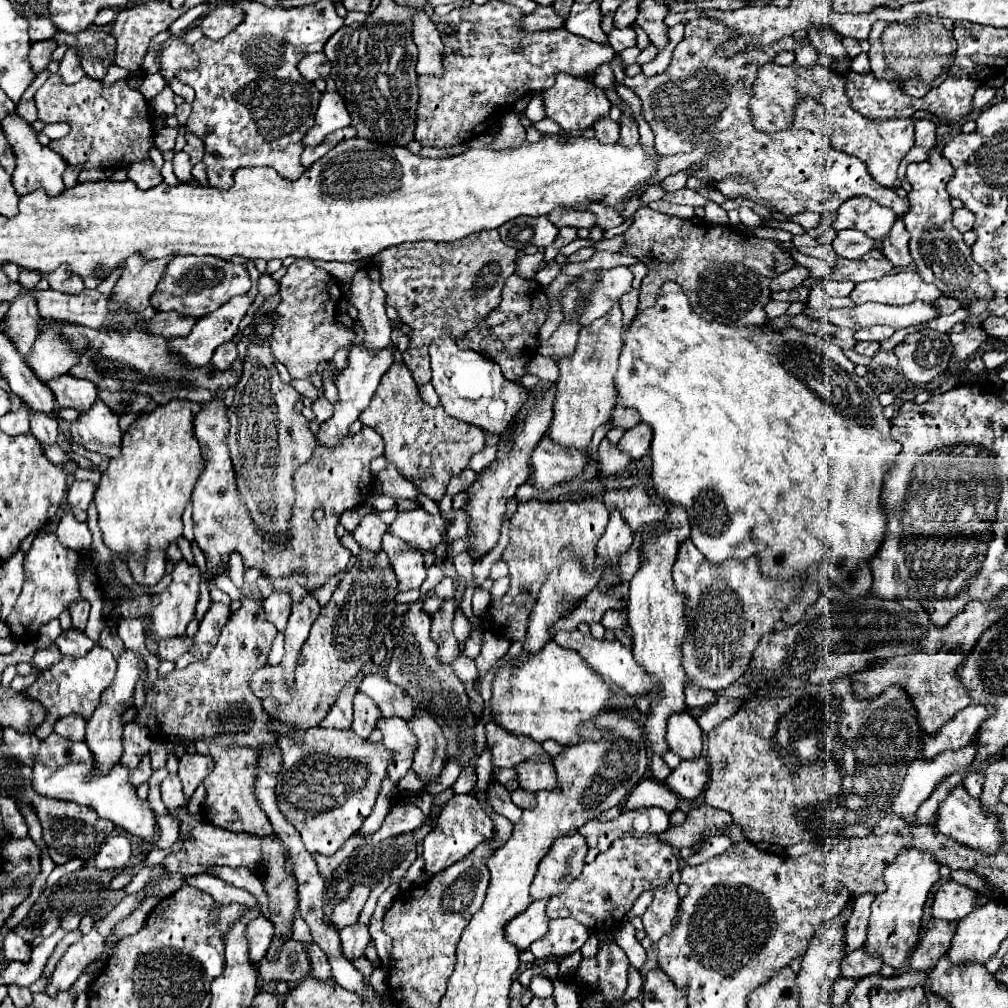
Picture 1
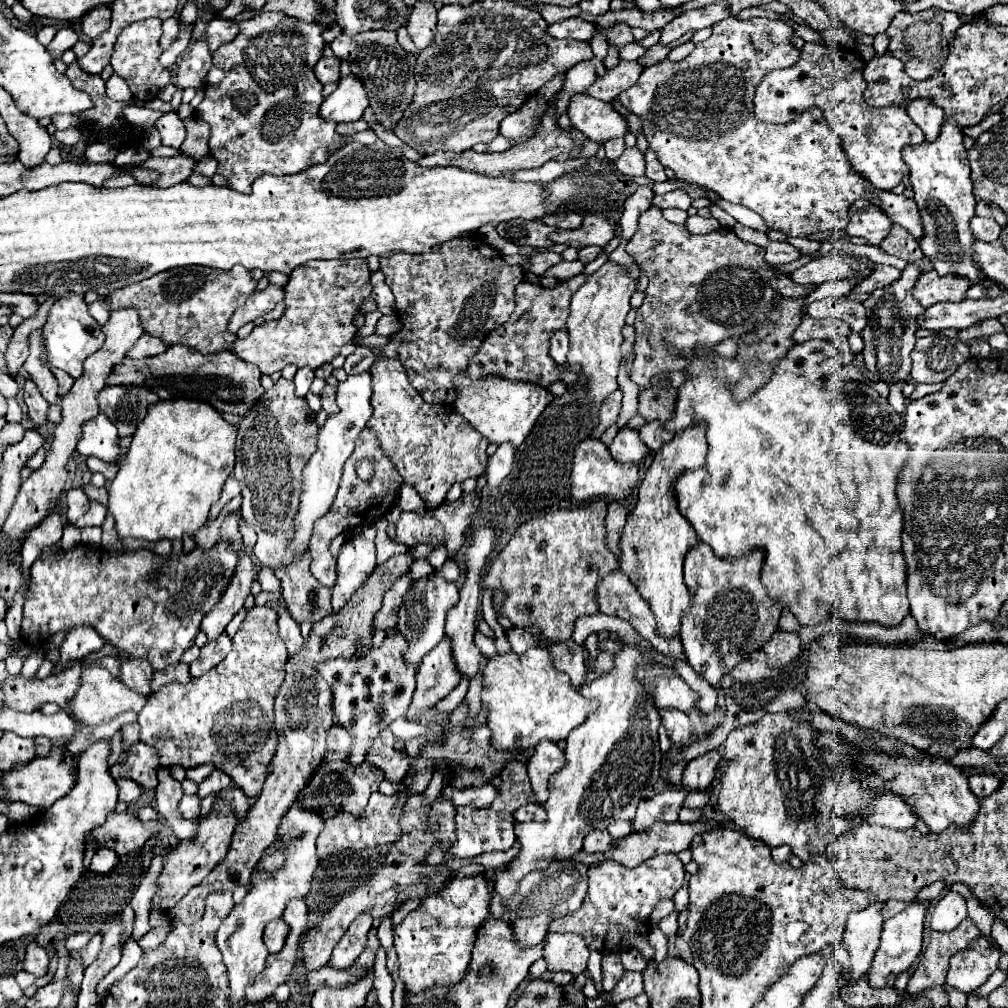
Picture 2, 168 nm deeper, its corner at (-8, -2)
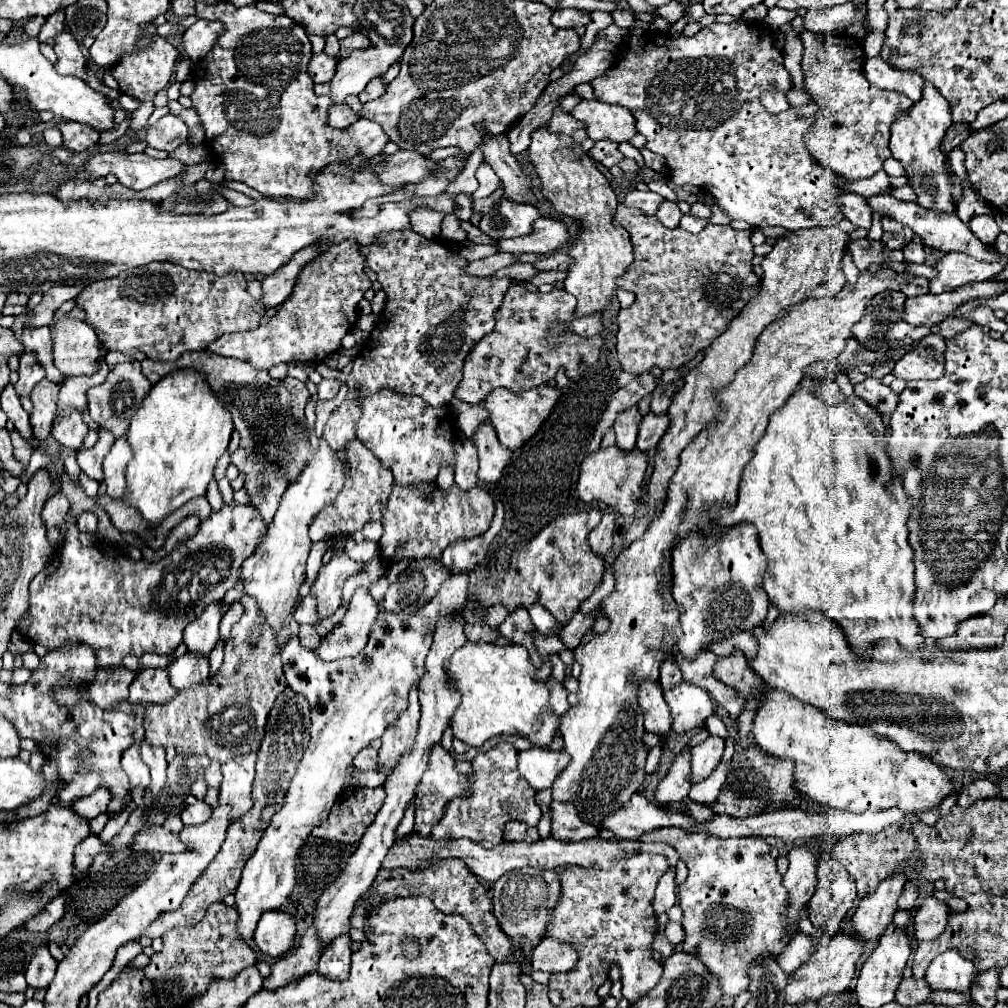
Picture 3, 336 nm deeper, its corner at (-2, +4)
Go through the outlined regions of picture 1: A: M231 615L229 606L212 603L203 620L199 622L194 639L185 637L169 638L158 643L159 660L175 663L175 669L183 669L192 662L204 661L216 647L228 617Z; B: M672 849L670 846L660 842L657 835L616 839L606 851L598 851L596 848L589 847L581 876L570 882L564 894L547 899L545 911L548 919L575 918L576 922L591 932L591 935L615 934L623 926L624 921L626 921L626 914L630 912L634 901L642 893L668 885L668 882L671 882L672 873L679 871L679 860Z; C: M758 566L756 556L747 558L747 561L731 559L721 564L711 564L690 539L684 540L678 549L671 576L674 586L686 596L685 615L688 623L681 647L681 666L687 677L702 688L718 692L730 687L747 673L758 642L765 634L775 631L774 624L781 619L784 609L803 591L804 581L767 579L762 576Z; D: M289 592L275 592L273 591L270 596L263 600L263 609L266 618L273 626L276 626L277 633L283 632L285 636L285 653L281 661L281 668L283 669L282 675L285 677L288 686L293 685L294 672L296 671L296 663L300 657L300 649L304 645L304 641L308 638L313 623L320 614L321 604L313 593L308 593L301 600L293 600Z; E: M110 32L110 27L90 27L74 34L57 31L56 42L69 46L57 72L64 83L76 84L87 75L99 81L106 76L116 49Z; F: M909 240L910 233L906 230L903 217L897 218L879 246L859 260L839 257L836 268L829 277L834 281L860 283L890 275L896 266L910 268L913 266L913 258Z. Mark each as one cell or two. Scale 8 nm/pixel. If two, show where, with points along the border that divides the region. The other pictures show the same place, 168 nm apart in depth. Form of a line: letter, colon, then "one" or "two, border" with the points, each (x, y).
A: two, border (193, 639), (185, 652), (175, 663)
B: one
C: one
D: two, border (293, 600), (288, 605), (289, 614), (283, 631)
E: two, border (69, 47), (74, 45), (77, 48), (80, 65), (87, 74)
F: two, border (879, 245), (883, 255), (895, 266)

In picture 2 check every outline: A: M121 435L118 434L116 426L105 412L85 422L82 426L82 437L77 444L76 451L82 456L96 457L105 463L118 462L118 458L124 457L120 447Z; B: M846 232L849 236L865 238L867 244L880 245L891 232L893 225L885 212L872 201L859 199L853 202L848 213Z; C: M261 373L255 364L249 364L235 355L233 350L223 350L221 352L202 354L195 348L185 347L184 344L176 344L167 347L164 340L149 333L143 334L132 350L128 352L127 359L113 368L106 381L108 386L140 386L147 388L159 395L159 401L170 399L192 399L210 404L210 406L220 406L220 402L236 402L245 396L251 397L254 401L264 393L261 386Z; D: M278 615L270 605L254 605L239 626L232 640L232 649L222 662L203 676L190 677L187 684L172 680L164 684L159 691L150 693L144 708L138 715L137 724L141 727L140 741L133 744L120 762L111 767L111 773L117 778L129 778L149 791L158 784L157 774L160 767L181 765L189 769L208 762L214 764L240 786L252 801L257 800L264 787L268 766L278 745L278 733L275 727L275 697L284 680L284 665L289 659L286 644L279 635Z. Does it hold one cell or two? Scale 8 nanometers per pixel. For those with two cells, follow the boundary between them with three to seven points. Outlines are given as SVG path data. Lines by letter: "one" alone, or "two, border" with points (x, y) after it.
A: one
B: one
C: two, border (167, 348), (158, 354), (145, 358), (127, 359)
D: two, border (140, 741), (147, 743), (153, 749), (162, 765)

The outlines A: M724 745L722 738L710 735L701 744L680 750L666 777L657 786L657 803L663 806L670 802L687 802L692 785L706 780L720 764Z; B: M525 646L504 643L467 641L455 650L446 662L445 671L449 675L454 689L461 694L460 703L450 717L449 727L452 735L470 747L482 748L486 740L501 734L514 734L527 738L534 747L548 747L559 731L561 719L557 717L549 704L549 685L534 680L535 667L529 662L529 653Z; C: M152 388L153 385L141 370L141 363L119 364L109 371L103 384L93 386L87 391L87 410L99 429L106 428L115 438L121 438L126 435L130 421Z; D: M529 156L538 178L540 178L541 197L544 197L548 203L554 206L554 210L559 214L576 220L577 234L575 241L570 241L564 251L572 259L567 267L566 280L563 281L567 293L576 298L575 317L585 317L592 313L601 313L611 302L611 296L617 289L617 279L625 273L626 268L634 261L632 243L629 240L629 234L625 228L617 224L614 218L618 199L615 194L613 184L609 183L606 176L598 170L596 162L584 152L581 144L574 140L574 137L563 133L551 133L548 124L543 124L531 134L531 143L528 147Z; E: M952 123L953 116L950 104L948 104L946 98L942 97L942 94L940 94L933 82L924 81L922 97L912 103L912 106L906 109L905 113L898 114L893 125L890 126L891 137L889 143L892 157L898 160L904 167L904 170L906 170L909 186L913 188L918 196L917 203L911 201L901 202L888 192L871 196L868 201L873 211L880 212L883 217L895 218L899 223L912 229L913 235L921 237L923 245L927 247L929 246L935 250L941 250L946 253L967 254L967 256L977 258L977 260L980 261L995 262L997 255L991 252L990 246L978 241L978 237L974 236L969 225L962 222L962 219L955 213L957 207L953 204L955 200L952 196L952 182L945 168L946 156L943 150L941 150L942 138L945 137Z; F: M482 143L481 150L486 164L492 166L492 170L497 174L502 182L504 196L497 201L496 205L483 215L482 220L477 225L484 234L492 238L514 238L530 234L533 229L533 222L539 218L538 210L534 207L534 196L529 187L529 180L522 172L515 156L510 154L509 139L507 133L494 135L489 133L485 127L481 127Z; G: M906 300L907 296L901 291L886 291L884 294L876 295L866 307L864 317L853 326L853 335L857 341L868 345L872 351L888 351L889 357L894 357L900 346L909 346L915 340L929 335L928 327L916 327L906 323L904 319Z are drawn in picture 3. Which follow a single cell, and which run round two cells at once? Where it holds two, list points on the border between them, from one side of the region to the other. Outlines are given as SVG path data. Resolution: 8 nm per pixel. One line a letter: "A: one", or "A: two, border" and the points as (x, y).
A: two, border (691, 747), (690, 777), (695, 782)
B: one
C: one
D: one
E: two, border (917, 204), (924, 208), (954, 213)
F: two, border (504, 196), (518, 202), (531, 203)
G: one

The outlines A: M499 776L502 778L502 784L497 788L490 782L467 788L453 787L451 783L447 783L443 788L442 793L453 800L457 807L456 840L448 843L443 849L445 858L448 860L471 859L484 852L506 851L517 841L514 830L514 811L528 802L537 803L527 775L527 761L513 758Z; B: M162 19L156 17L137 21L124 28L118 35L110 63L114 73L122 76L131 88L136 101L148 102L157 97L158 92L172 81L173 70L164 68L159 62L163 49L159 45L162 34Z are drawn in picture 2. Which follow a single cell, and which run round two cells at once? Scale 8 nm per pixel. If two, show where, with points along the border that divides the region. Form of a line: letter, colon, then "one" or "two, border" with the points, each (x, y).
A: two, border (498, 787), (498, 794), (488, 807), (476, 807), (467, 804), (457, 807)
B: one

